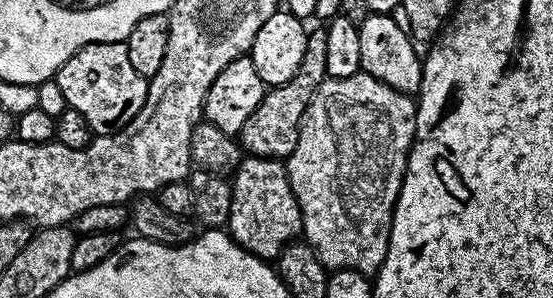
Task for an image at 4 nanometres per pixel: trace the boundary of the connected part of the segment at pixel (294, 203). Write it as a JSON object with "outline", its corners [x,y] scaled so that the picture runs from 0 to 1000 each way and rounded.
{"outline":[[[436,523],[434,550],[425,564],[416,617],[420,664],[416,668],[416,715],[409,775],[439,836],[452,842],[461,862],[472,862],[474,872],[486,883],[497,879],[506,846],[526,809],[537,805],[550,775],[546,708],[539,695],[539,668],[521,611],[519,550],[497,527]]]}

